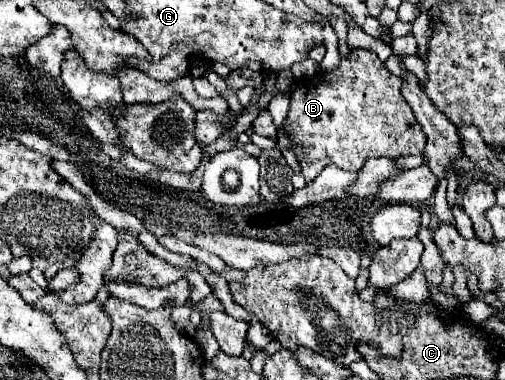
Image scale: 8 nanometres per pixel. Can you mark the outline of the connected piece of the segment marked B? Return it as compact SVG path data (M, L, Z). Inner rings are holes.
M354 48L338 68L320 72L310 82L292 88L284 130L292 148L302 148L304 164L300 168L306 182L314 180L328 164L358 172L368 158L422 154L426 136L402 98L400 86L402 80L390 74L374 52Z

